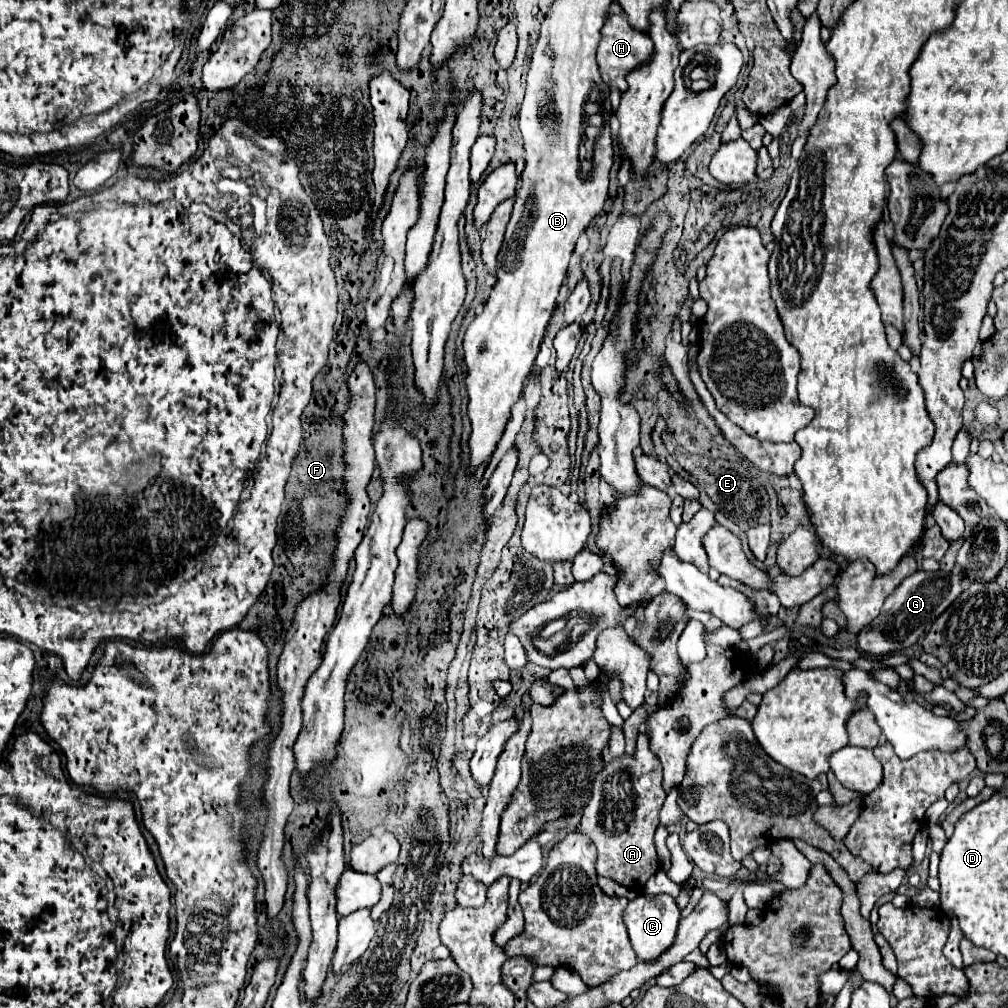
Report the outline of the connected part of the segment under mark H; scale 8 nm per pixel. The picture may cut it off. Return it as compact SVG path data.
M621 14L621 16L609 16L603 30L601 30L601 42L599 42L599 48L597 48L597 64L599 64L599 70L601 70L601 76L607 84L615 84L619 88L619 92L625 92L627 90L627 74L633 70L633 68L639 68L643 64L649 64L653 56L653 42L649 36L633 30L627 22L627 16Z

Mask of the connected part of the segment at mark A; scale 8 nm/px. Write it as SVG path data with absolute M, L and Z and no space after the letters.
M639 734L635 756L625 754L623 758L607 762L603 776L597 776L593 784L593 796L577 828L581 834L589 836L589 840L599 850L597 874L611 878L635 892L641 892L647 880L661 868L653 842L655 830L659 826L659 810L667 796L661 782L661 762L655 754L651 754L649 738Z

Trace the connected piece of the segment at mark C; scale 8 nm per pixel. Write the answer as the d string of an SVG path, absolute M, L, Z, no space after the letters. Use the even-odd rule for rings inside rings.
M639 894L635 900L629 902L623 920L629 930L631 946L641 962L653 962L659 960L659 956L673 946L673 940L677 938L677 928L679 928L679 908L673 896L669 894Z

